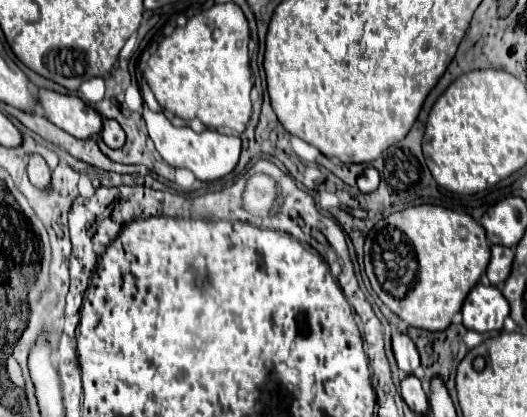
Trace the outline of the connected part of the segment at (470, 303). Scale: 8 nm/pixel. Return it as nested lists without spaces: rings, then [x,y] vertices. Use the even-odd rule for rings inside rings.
[[[476,285],[464,301],[464,327],[486,333],[502,331],[504,319],[510,315],[510,305],[494,285]]]

